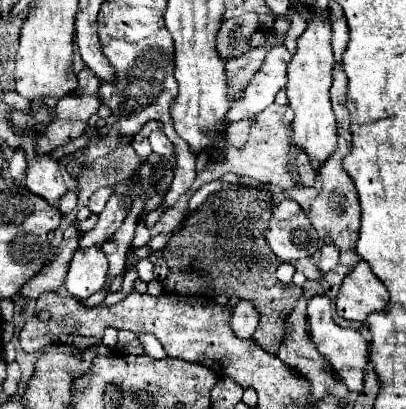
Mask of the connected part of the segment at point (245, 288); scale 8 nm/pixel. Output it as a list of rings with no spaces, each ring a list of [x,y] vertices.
[[[240,186],[238,190],[208,196],[206,204],[196,208],[166,242],[162,252],[170,272],[162,286],[168,294],[202,294],[208,298],[228,294],[248,300],[260,312],[260,324],[252,336],[254,342],[276,354],[286,332],[286,318],[302,296],[302,290],[294,284],[282,284],[276,278],[280,260],[272,256],[266,242],[270,214],[270,192],[260,188]]]

